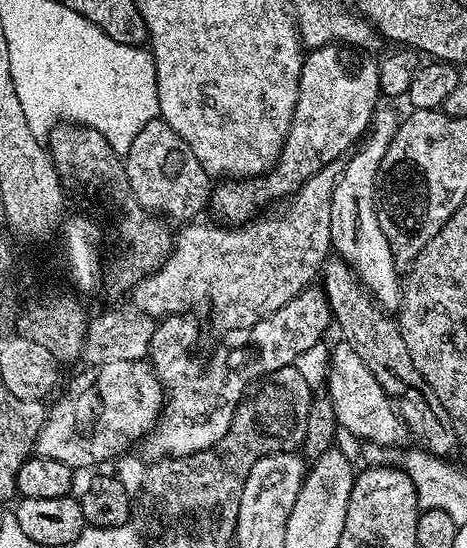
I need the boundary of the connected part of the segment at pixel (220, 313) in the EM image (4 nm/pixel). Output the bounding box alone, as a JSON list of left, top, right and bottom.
[130,162,343,331]

